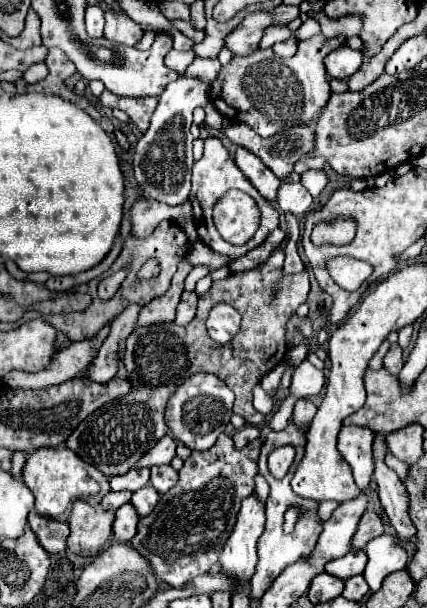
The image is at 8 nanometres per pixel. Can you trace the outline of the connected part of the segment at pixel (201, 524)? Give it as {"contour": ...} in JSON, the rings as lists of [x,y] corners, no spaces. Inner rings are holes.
{"contour":[[[222,433],[212,449],[194,451],[184,460],[176,487],[160,497],[150,515],[140,519],[138,531],[130,541],[148,559],[154,573],[176,589],[184,589],[186,583],[208,573],[218,563],[224,543],[236,525],[240,503],[254,491],[262,439],[254,439],[244,449],[236,449],[230,439],[230,435]]]}

